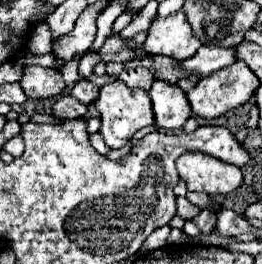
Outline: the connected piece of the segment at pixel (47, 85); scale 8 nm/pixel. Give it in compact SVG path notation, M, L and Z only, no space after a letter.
M29 66L29 76L25 72L19 84L27 94L27 98L33 98L33 100L59 96L65 88L61 74L53 68L43 68L43 66Z

